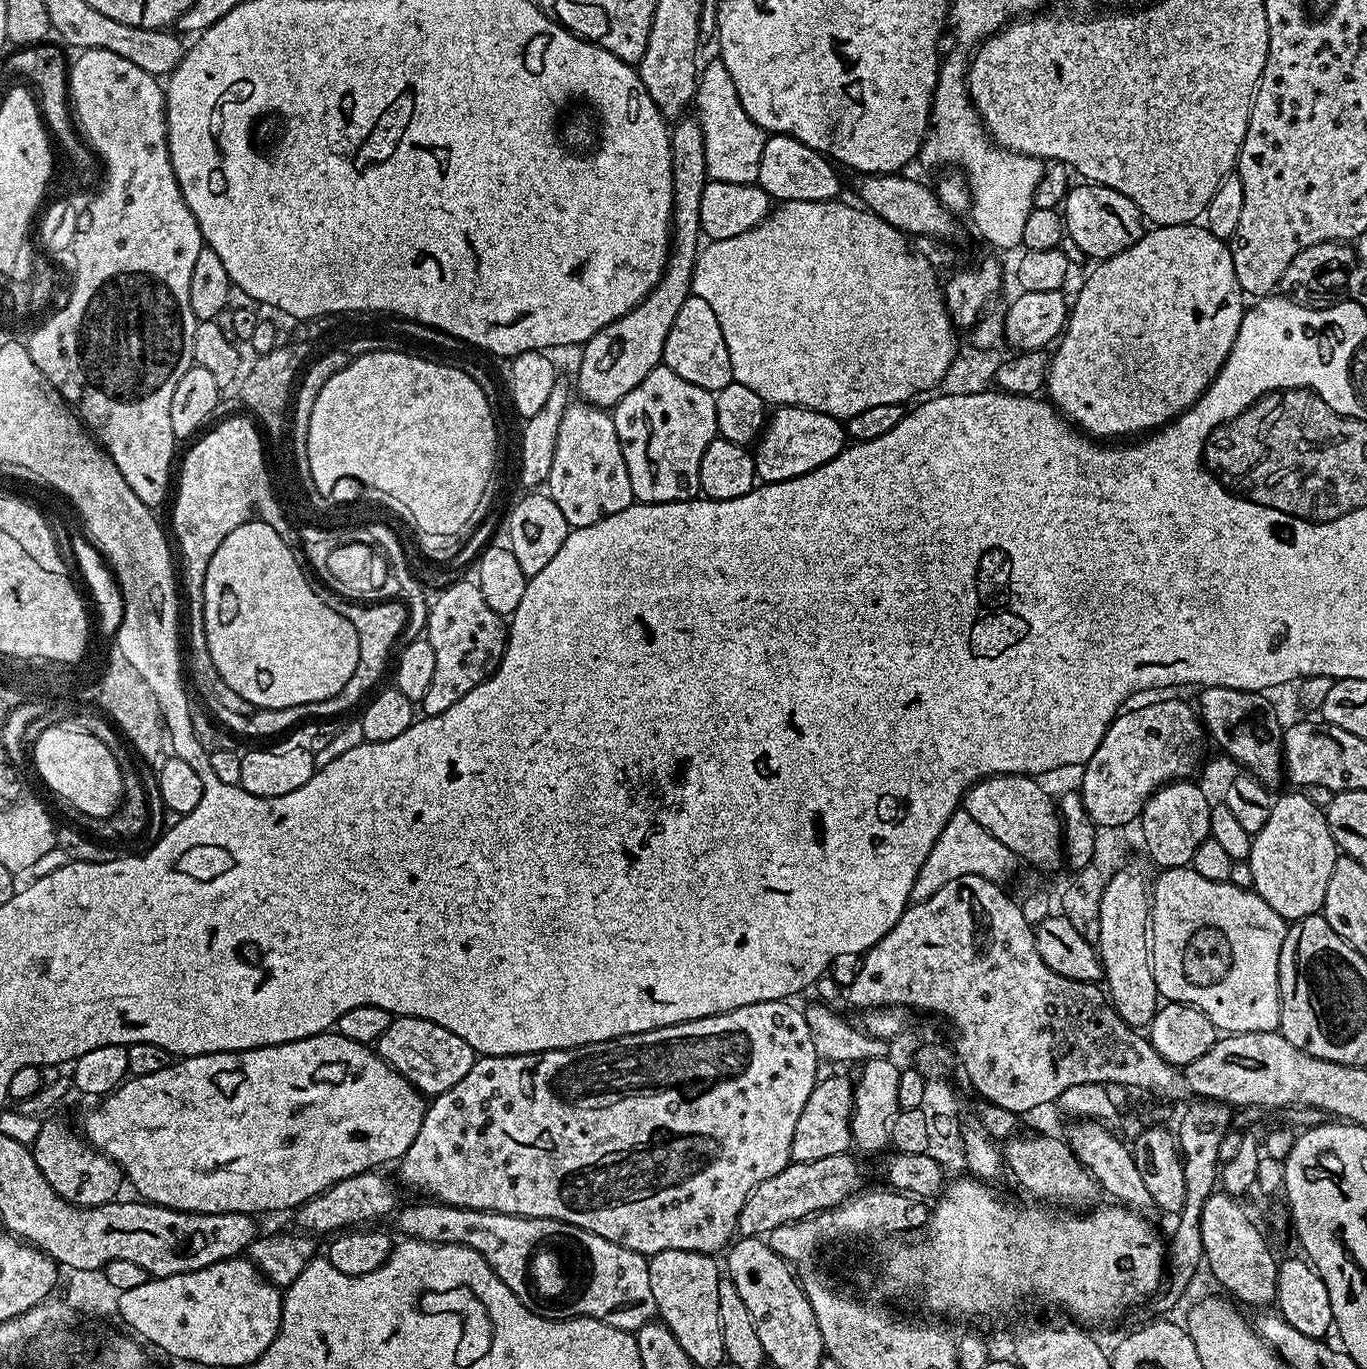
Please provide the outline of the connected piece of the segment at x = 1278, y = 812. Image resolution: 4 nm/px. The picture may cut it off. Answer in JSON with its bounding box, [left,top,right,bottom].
[1247,790,1338,922]

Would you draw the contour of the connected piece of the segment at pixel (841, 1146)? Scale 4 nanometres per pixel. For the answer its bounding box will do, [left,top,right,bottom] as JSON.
[792,1076,854,1162]

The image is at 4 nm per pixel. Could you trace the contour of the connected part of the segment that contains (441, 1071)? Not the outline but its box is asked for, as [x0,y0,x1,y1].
[374,1016,478,1097]

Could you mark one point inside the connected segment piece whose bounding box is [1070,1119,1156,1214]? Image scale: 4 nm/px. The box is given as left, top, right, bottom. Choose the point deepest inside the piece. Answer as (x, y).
(1109, 1161)

